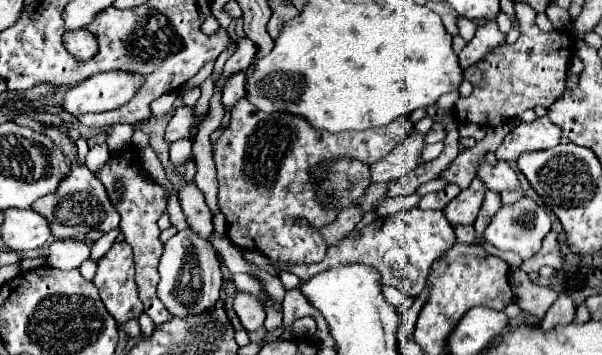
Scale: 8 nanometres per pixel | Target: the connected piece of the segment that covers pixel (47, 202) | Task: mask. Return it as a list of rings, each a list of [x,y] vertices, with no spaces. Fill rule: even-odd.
[[[46,126],[44,130],[44,136],[48,136],[54,146],[58,146],[62,150],[62,154],[70,160],[70,172],[66,178],[60,180],[58,188],[54,194],[48,194],[44,198],[38,198],[30,208],[38,214],[42,214],[48,224],[50,224],[50,232],[54,238],[58,240],[66,240],[66,238],[74,238],[74,240],[82,240],[86,238],[88,234],[88,224],[94,224],[94,230],[100,230],[100,232],[110,232],[114,228],[118,228],[118,222],[120,222],[120,216],[118,212],[114,210],[112,202],[108,200],[108,194],[104,190],[104,186],[94,178],[94,174],[78,162],[78,148],[76,148],[76,142],[66,138],[60,130],[56,128],[50,128]]]

